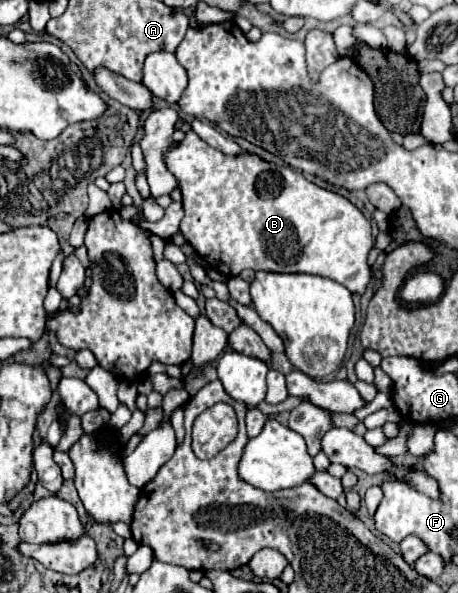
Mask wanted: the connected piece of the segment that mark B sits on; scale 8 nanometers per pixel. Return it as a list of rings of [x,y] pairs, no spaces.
[[[189,131],[185,135],[183,141],[179,143],[173,143],[171,149],[167,151],[167,155],[163,157],[167,169],[175,175],[175,179],[179,181],[179,189],[183,193],[183,209],[185,209],[185,217],[181,219],[181,235],[185,237],[187,243],[191,243],[191,247],[197,251],[197,255],[201,255],[203,259],[207,259],[207,263],[217,269],[221,275],[225,277],[237,277],[241,271],[245,269],[253,269],[253,271],[267,271],[267,273],[313,273],[313,275],[321,275],[321,277],[327,277],[327,279],[333,279],[341,285],[345,285],[351,293],[363,293],[371,281],[371,267],[367,265],[367,255],[373,247],[373,235],[371,235],[371,223],[369,219],[365,219],[365,215],[351,203],[347,201],[345,197],[333,193],[333,191],[327,191],[327,189],[321,189],[317,187],[315,183],[307,181],[301,173],[293,171],[291,167],[287,165],[275,165],[275,163],[267,163],[263,161],[259,155],[255,153],[241,153],[241,155],[225,155],[223,151],[219,149],[213,149],[209,145],[205,145],[205,141],[201,141],[193,131]]]

